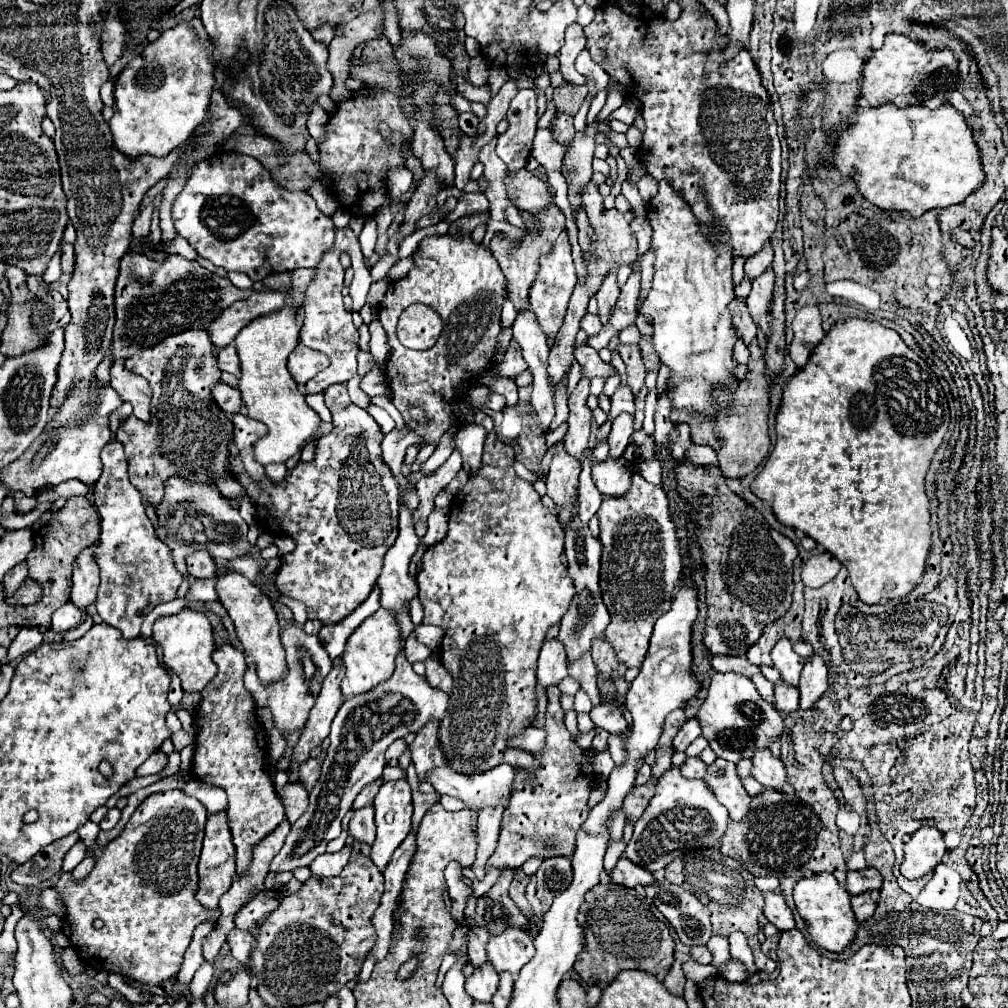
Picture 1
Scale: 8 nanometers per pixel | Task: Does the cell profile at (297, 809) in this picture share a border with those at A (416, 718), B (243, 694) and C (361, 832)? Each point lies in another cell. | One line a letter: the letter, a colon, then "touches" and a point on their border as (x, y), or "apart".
A: touches (304, 810)
B: touches (282, 805)
C: apart

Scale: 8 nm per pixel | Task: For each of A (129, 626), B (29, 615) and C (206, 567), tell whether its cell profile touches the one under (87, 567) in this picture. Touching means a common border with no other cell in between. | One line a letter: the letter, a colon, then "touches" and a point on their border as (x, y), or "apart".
A: touches (97, 570)
B: touches (73, 567)
C: apart

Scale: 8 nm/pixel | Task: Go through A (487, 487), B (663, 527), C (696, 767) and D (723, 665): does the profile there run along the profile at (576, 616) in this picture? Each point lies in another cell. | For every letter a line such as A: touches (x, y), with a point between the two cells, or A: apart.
A: touches (572, 596)
B: touches (600, 586)
C: apart
D: apart

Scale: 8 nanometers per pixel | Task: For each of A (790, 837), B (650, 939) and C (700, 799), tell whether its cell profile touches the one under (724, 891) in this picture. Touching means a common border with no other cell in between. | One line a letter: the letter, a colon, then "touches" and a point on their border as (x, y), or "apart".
A: touches (737, 860)
B: apart
C: touches (690, 851)

